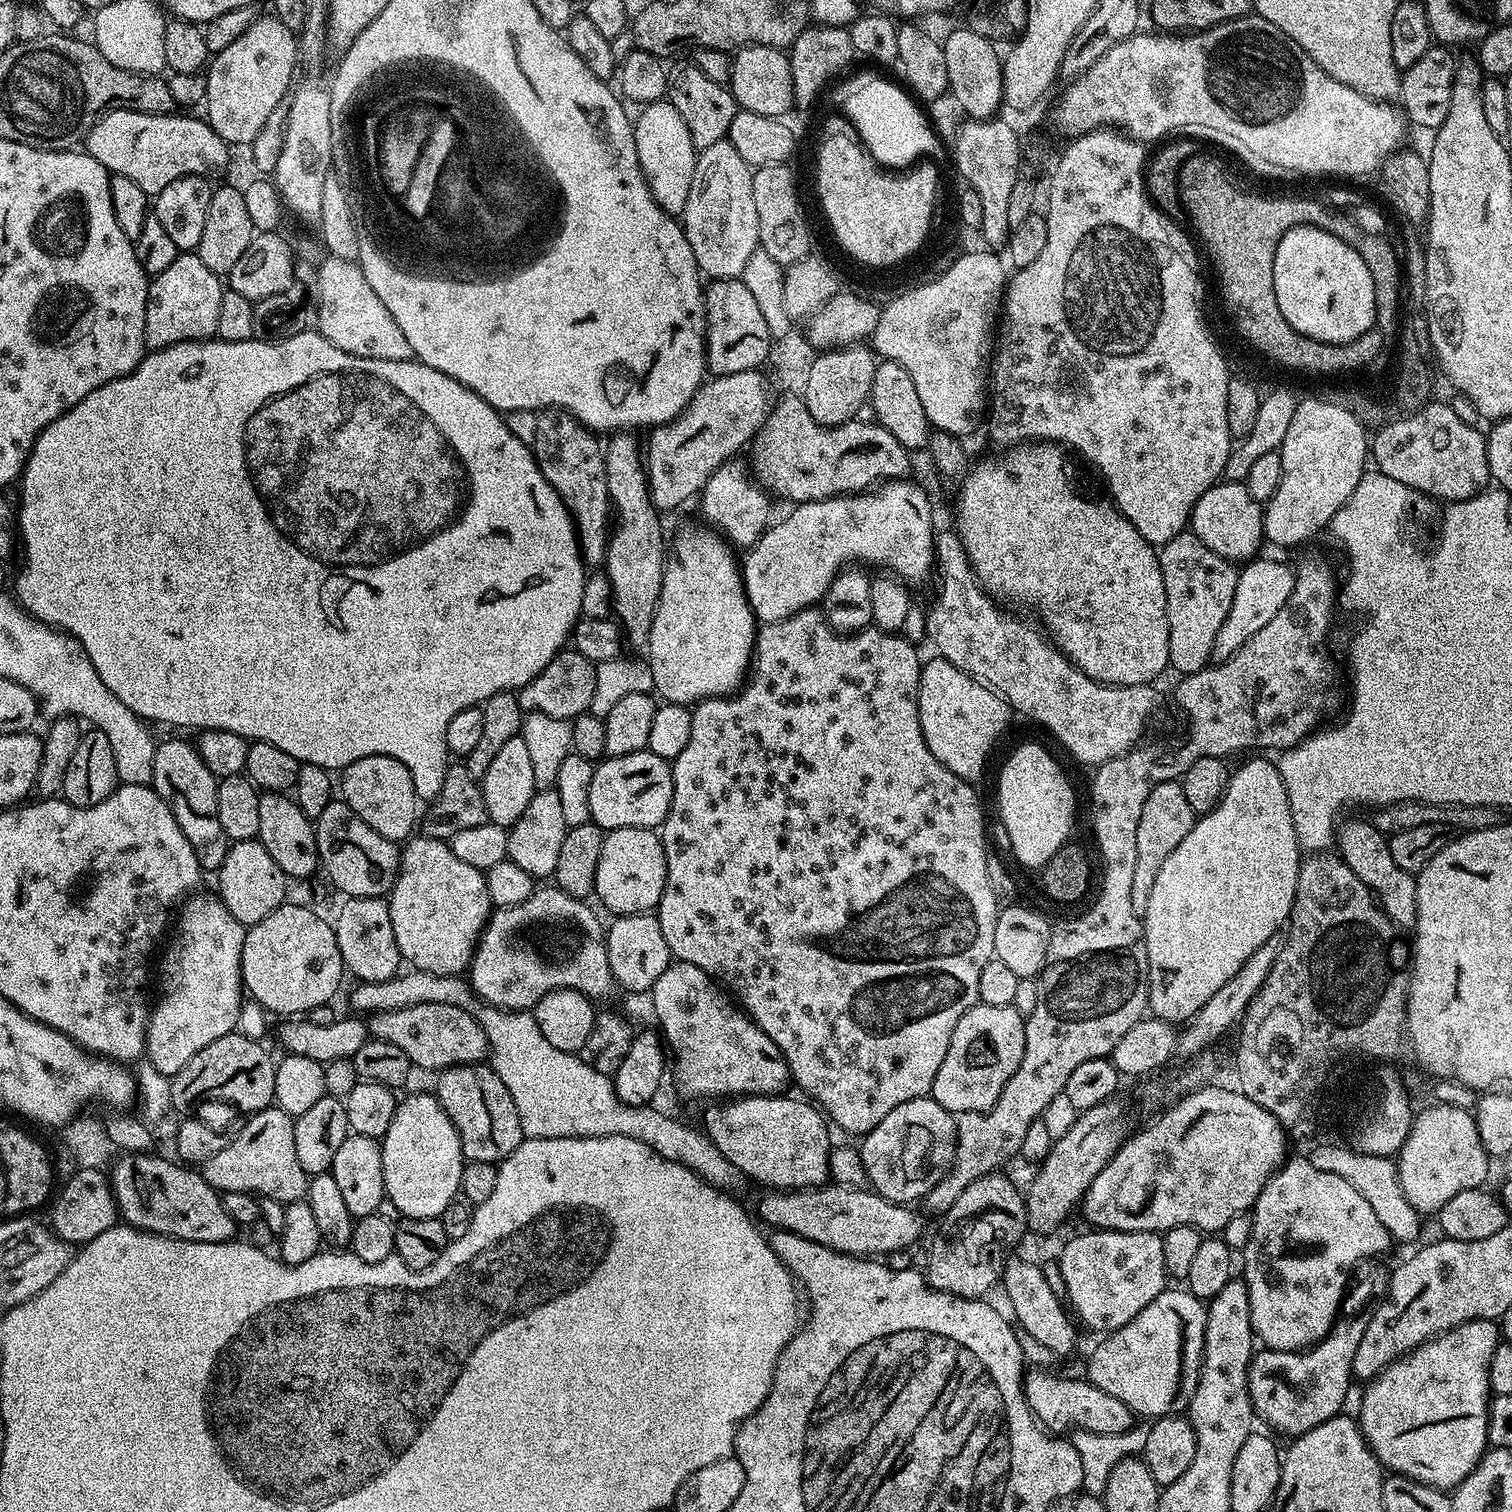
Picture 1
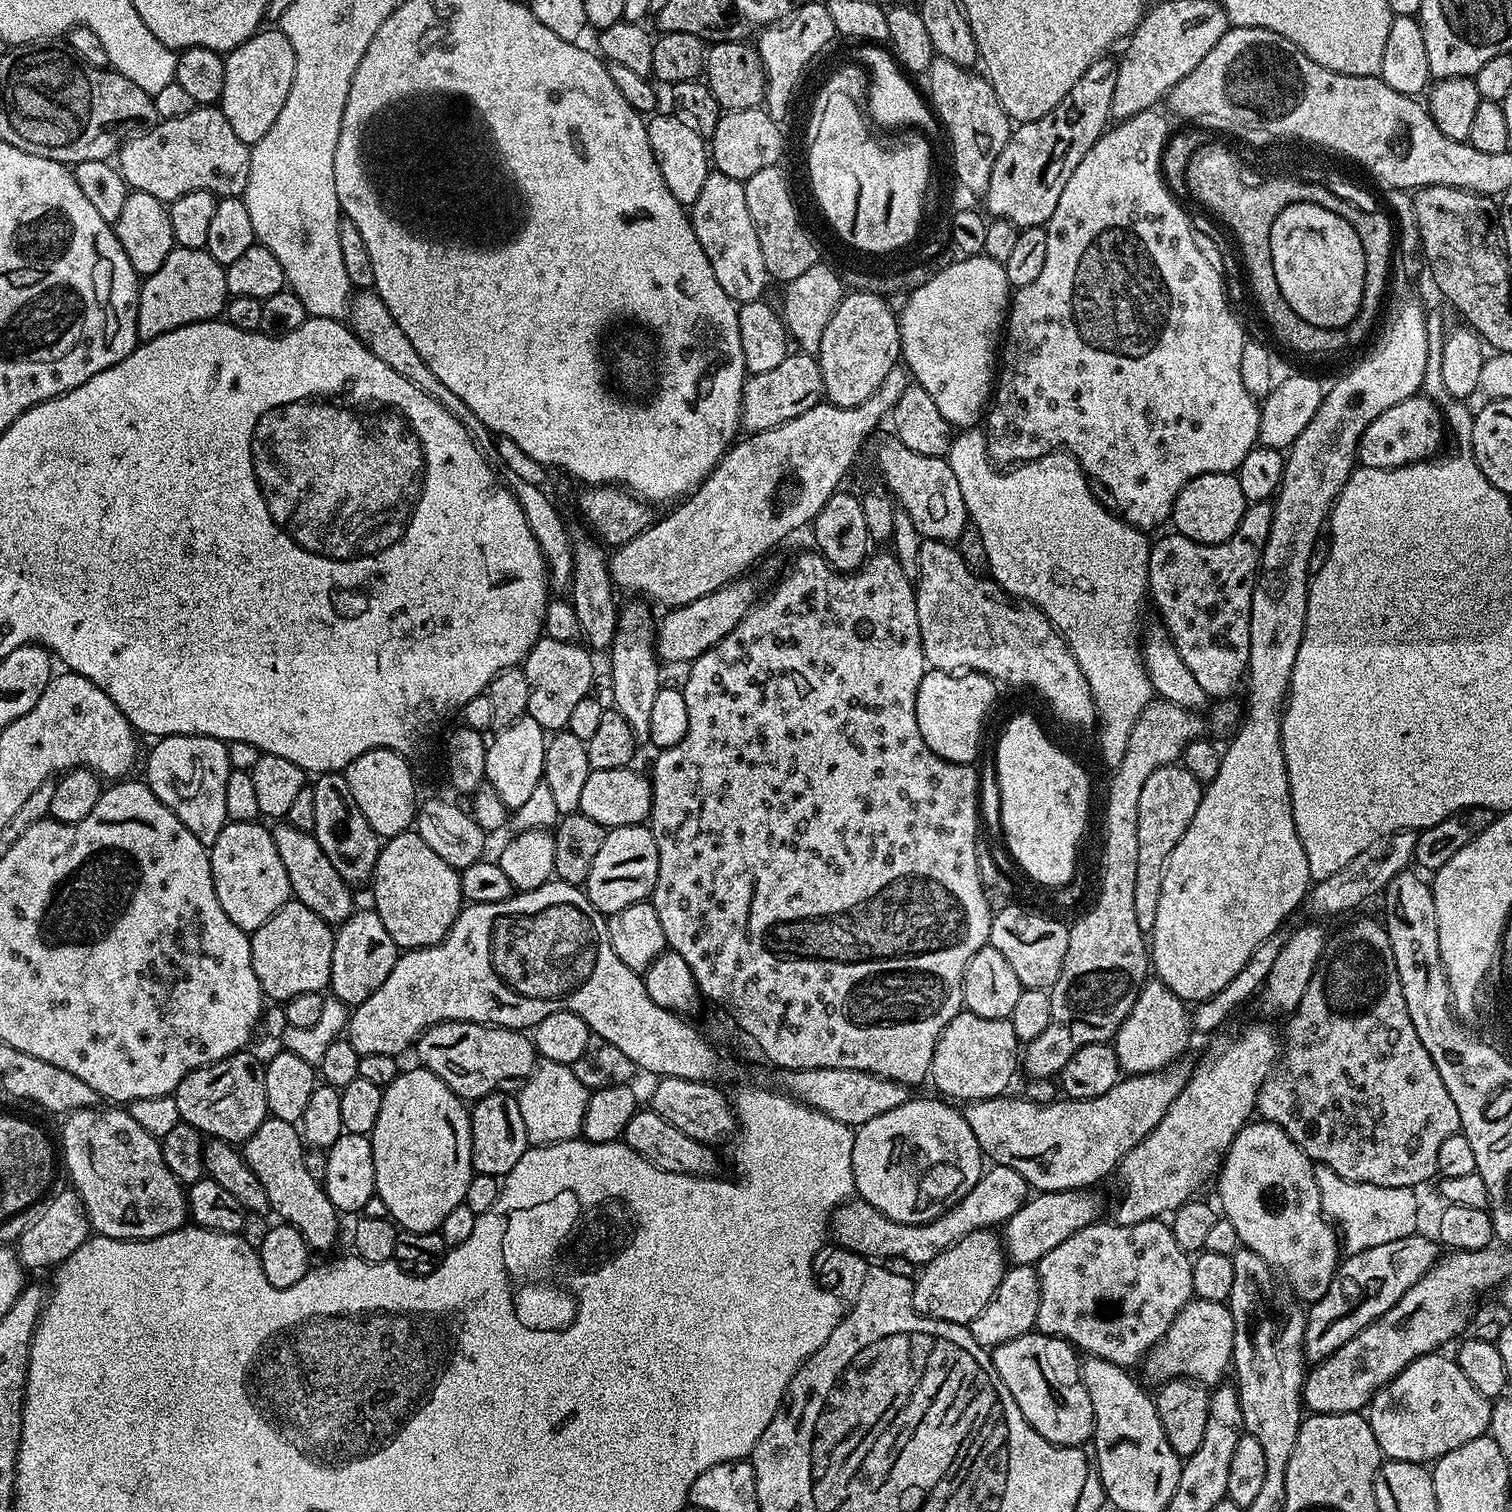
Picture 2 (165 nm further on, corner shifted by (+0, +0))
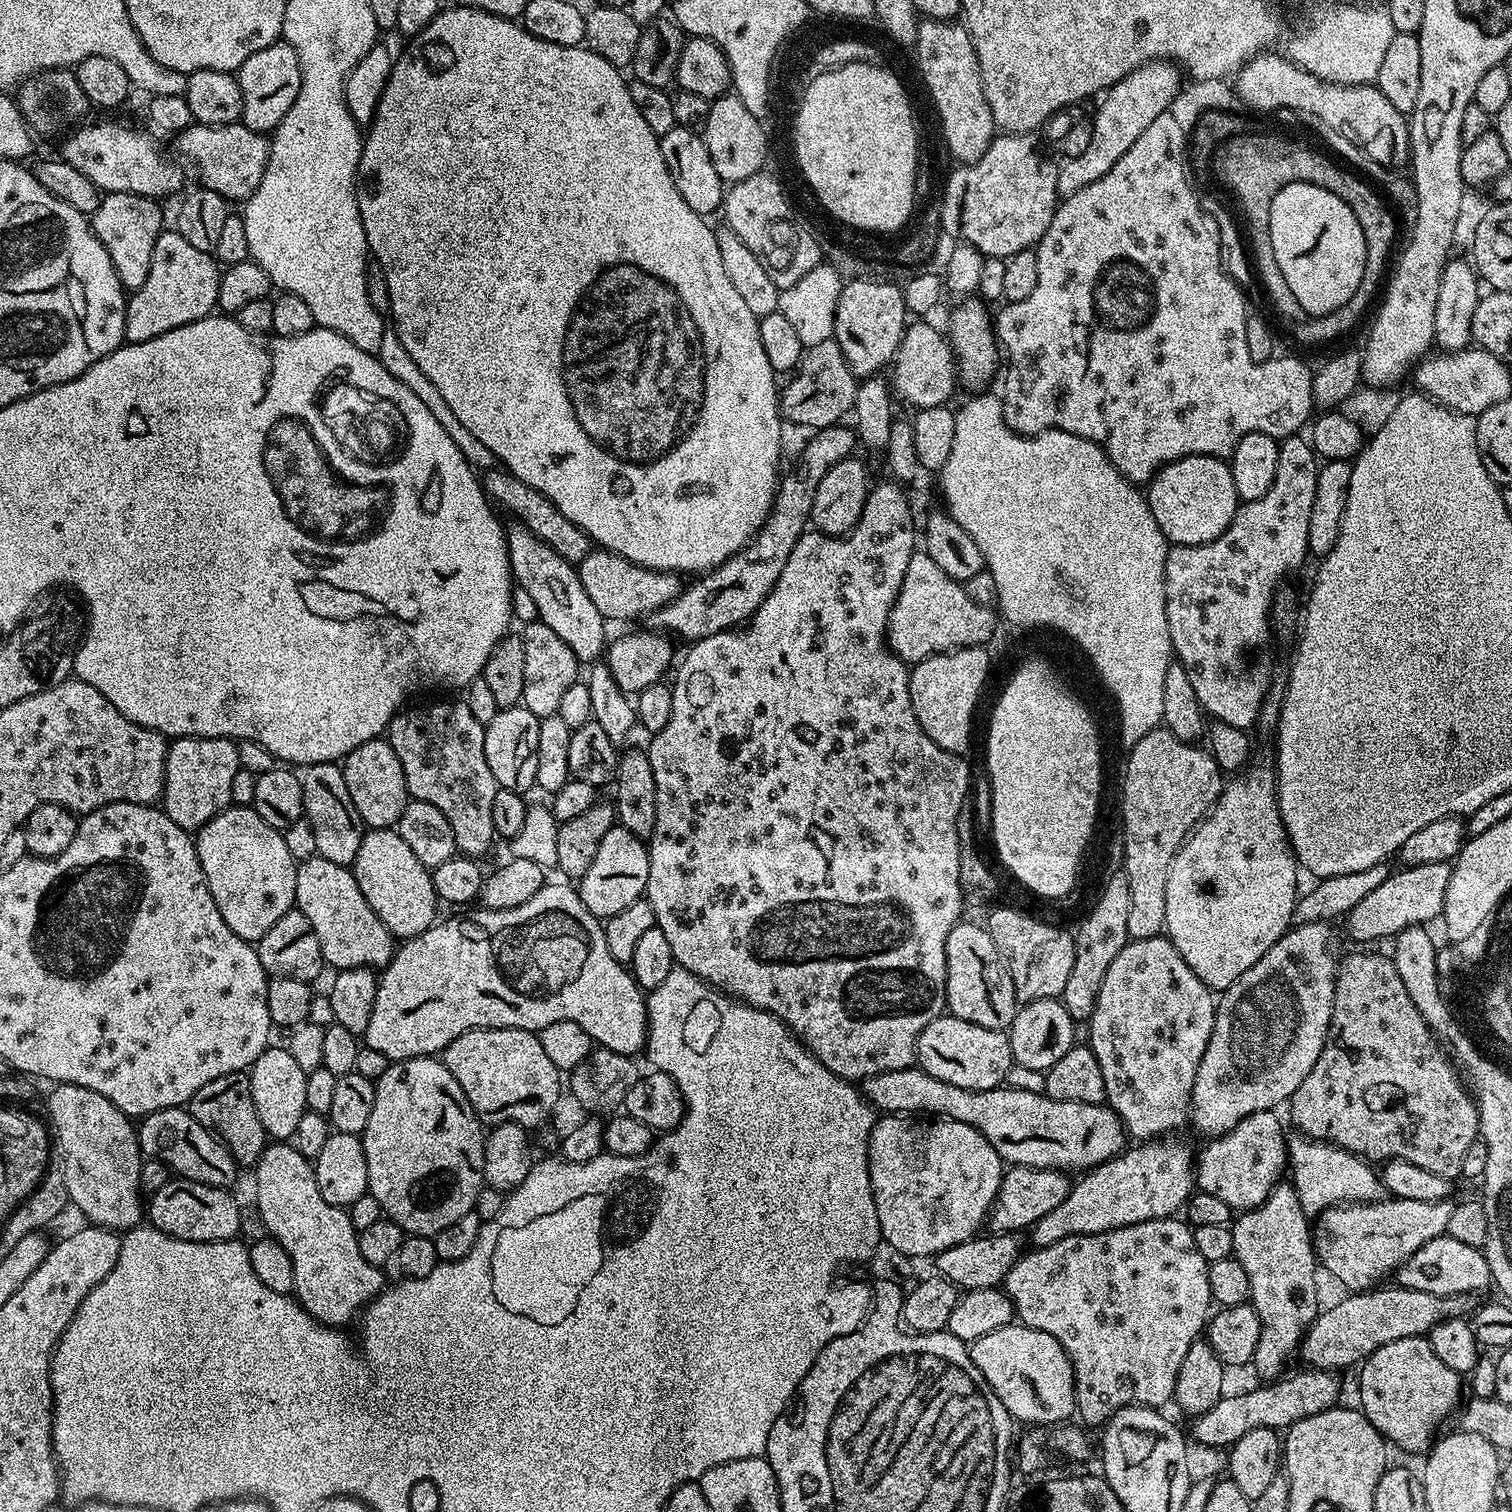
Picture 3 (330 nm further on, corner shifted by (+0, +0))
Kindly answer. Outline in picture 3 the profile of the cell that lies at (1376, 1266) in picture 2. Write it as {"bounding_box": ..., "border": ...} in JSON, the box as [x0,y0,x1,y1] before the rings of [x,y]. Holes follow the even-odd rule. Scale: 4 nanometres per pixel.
{"bounding_box":[1394,1235,1492,1296],"border":[[[1442,1235],[1426,1242],[1422,1250],[1414,1250],[1406,1263],[1400,1265],[1394,1273],[1394,1280],[1401,1288],[1426,1290],[1426,1294],[1439,1296],[1457,1296],[1463,1292],[1477,1294],[1489,1287],[1492,1275],[1483,1251],[1474,1246],[1458,1242],[1458,1238]]]}

